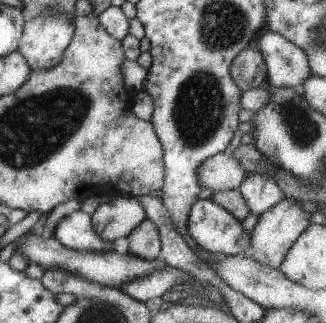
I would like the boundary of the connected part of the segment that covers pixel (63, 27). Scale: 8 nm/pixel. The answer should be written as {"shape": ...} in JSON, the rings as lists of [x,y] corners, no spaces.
{"shape":[[[35,16],[26,20],[22,26],[22,33],[17,41],[16,51],[25,59],[29,70],[49,70],[61,60],[63,50],[67,48],[73,34],[73,23],[65,16]]]}

